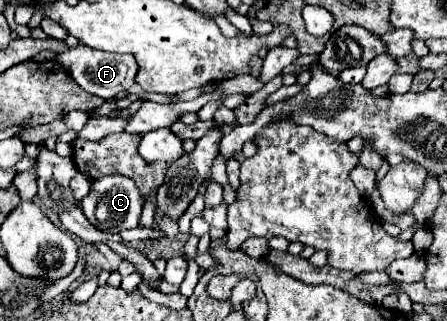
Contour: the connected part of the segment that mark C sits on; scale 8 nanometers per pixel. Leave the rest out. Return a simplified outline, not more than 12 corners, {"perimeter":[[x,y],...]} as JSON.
{"perimeter":[[120,174],[94,180],[82,210],[112,234],[140,226],[144,198]]}

